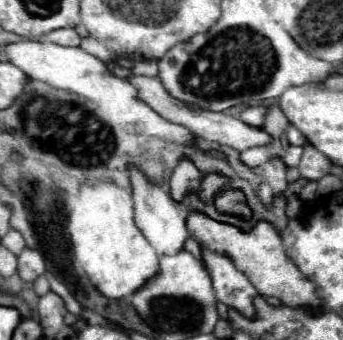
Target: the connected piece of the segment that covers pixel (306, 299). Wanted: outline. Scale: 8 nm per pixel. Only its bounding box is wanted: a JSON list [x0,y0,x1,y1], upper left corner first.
[186,213,322,309]

